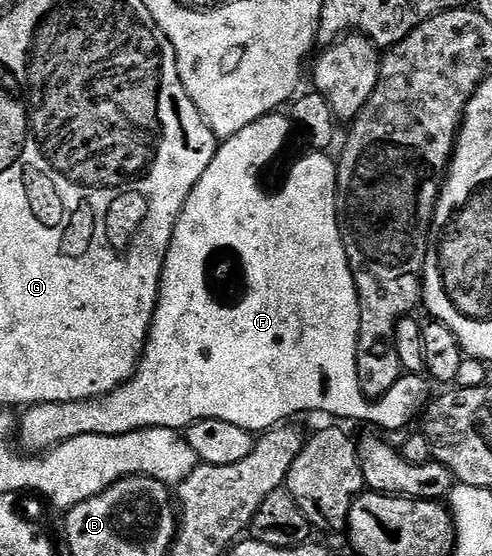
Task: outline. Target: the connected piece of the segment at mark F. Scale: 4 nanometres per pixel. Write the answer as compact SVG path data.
M271 113L260 117L252 125L248 125L244 129L240 129L240 133L236 133L232 138L225 140L219 146L218 151L212 157L212 161L208 165L208 169L204 169L204 177L200 177L200 181L196 181L196 185L192 189L192 193L188 197L188 201L184 205L184 209L180 213L180 217L176 221L176 229L172 233L172 241L168 245L168 253L164 261L164 269L162 270L162 280L160 281L160 289L158 290L158 308L154 311L154 320L150 326L150 332L146 338L146 347L142 350L142 359L138 363L138 367L134 371L134 376L126 383L122 383L115 391L110 391L107 395L101 395L98 399L85 399L84 401L76 401L75 403L36 403L33 407L25 408L21 412L20 418L17 420L16 439L22 442L21 450L26 453L45 453L53 447L58 447L64 441L72 441L76 437L84 437L85 435L123 435L124 433L132 433L133 431L144 431L147 429L161 429L164 427L172 427L175 429L185 429L191 427L196 421L201 419L215 419L216 421L228 421L232 425L240 425L240 429L251 433L261 433L268 431L272 427L279 426L287 421L293 420L294 415L302 415L305 411L323 411L326 415L335 415L338 419L355 419L358 423L371 423L374 427L379 427L382 431L402 431L405 432L410 422L414 418L419 418L420 412L431 402L430 387L432 383L429 378L420 375L403 374L400 381L396 381L396 385L392 385L392 389L388 389L388 393L384 393L384 397L379 399L370 399L364 389L360 389L360 377L356 373L356 353L358 352L358 330L360 329L360 305L358 304L358 294L356 293L356 285L352 277L352 269L348 265L348 257L344 249L344 241L342 234L338 228L338 164L331 156L326 153L309 153L290 172L286 175L286 184L279 189L275 195L266 195L266 191L262 188L262 183L258 178L262 175L262 170L277 157L282 151L282 146L286 143L286 138L290 135L290 127L292 131L292 123L289 118L286 119L282 113Z

